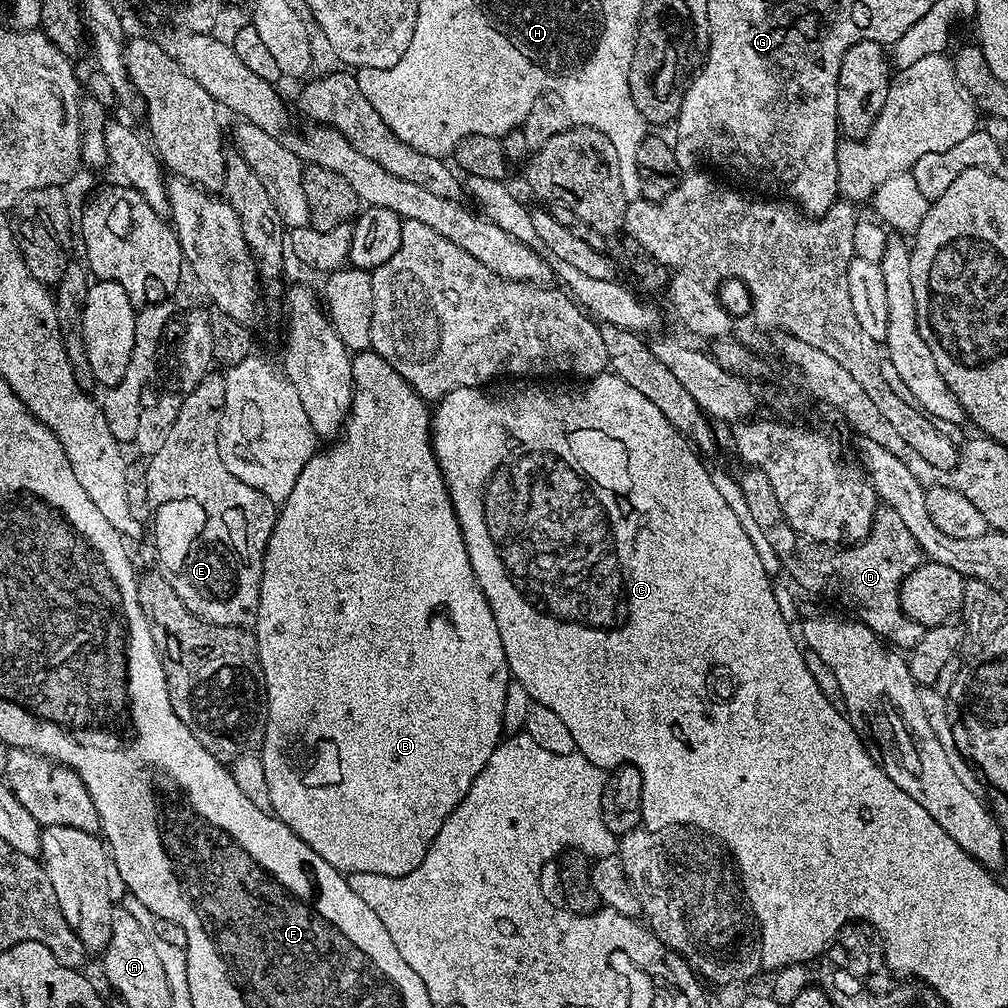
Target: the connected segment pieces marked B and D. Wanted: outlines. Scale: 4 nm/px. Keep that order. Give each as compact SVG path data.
M371 350L367 352L357 352L352 356L352 408L348 411L348 419L344 421L342 435L333 439L328 449L317 451L315 456L306 462L302 474L298 474L298 482L294 482L294 490L290 490L290 498L276 513L276 524L272 527L272 533L268 539L268 545L264 551L264 569L262 570L262 586L260 587L260 605L258 606L258 618L254 625L255 644L258 646L258 654L262 662L262 674L266 682L266 694L268 695L268 721L266 722L266 734L264 735L264 744L259 750L259 758L262 767L266 772L267 789L270 790L270 806L272 812L277 816L286 827L310 850L314 850L330 866L334 866L342 873L351 874L361 872L362 874L382 874L383 876L405 876L414 870L418 870L420 863L426 858L428 848L434 842L438 830L442 830L442 822L466 798L474 778L490 762L490 754L500 744L504 728L504 707L508 704L508 684L510 685L510 673L508 663L506 662L506 650L502 650L502 634L498 634L498 622L494 622L494 614L490 610L490 602L486 602L486 594L478 586L474 578L474 566L470 566L470 554L466 554L466 542L462 538L460 523L456 517L456 511L452 505L452 499L448 493L448 487L444 481L442 470L436 461L436 455L432 449L432 412L423 396L419 396L376 352Z
M745 467L743 471L738 479L742 494L746 497L746 506L754 523L762 530L762 535L770 542L774 554L780 556L781 569L786 576L788 572L793 580L791 583L797 589L805 588L816 596L837 600L848 611L845 613L865 624L893 649L911 650L924 636L926 629L901 610L900 583L922 563L922 553L918 542L914 542L909 528L899 520L898 514L889 508L877 507L870 534L859 544L818 544L815 540L797 536L790 522L786 522L782 506L778 506L778 498L774 494L774 486L770 486L770 478L766 478L760 468Z

